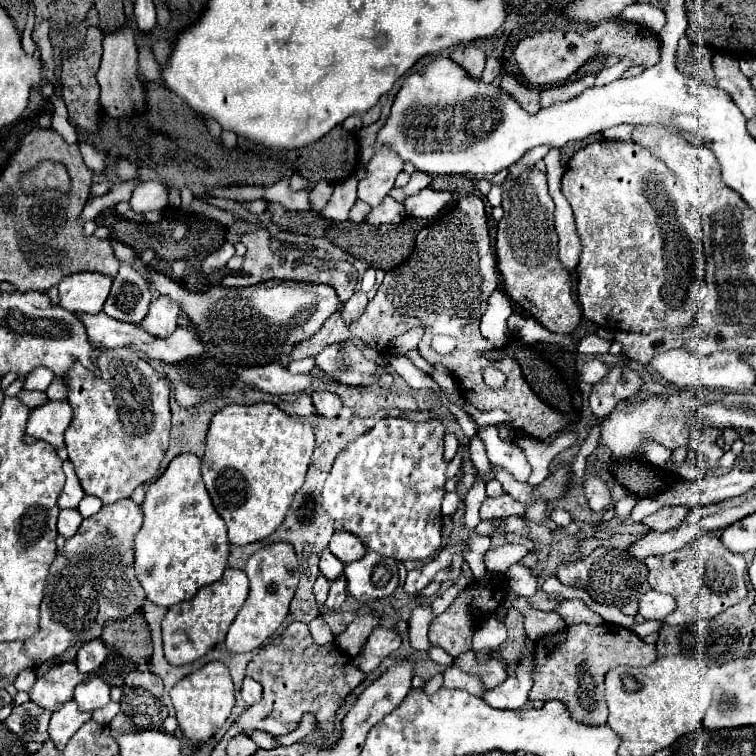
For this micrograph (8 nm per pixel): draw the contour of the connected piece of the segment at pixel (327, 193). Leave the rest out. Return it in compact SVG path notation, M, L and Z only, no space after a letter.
M318 182L312 190L310 190L310 208L312 210L322 210L328 200L332 196L332 184L328 182Z

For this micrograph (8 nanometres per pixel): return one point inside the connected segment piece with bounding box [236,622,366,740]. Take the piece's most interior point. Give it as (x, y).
(298, 676)

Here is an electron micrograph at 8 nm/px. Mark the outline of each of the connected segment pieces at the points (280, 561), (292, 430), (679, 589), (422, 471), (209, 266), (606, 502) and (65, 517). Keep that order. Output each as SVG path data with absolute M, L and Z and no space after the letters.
M272 542L272 544L256 550L248 558L244 572L250 580L250 594L248 594L244 606L240 608L238 616L230 624L230 630L224 640L226 650L234 652L234 654L242 654L242 652L260 648L276 632L276 628L282 624L282 620L288 614L288 606L290 606L290 600L294 598L294 590L298 586L298 576L300 576L298 558L296 558L290 542Z
M230 404L212 416L202 458L202 478L216 512L228 526L232 544L244 546L262 540L282 524L292 494L304 482L312 450L312 426L288 416L274 404Z
M712 532L698 534L684 548L662 556L662 566L648 574L648 582L656 592L674 596L676 610L668 614L666 624L688 624L696 620L710 620L726 608L738 604L746 596L746 562L740 554L724 550L720 538Z
M380 418L376 422L376 426L372 430L368 430L366 434L362 434L358 440L354 440L334 462L326 484L324 484L324 492L322 492L322 506L328 512L328 516L332 516L342 530L348 530L352 534L358 534L358 538L366 544L366 548L376 550L378 554L396 558L396 560L424 560L428 556L432 556L440 544L442 544L442 514L440 514L440 502L444 498L444 482L446 482L446 462L444 462L444 426L440 420L426 420L426 422L410 422L406 418Z
M224 242L216 252L212 252L210 256L204 258L204 262L202 262L202 272L208 276L208 274L212 274L214 270L224 268L226 262L228 262L232 256L234 256L234 244Z
M596 474L588 476L586 496L588 496L588 502L590 502L592 510L606 510L606 508L610 508L614 504L606 480L600 478L600 476L596 476Z
M60 510L60 516L58 516L58 532L64 538L70 538L72 534L76 534L80 522L82 522L82 516L78 514L78 510Z

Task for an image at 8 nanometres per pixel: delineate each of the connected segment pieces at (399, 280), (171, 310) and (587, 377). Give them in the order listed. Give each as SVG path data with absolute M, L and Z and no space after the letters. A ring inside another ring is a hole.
M466 196L454 206L448 206L440 212L440 216L426 226L418 238L416 248L408 262L396 266L396 270L388 270L384 276L384 282L380 284L376 296L368 302L362 316L358 316L354 322L346 324L340 314L330 318L326 326L318 334L314 334L310 340L304 340L302 344L294 346L290 352L290 360L302 360L316 356L324 350L324 346L348 340L348 338L360 338L366 346L370 346L376 352L384 352L390 342L408 332L414 326L424 326L424 338L422 338L422 356L430 360L432 364L442 364L448 368L450 374L460 384L460 390L464 398L474 404L478 410L492 410L492 408L504 408L512 414L512 422L508 424L516 432L526 432L536 440L544 440L560 430L564 430L572 414L560 414L546 406L526 384L522 378L520 366L513 358L505 357L498 361L486 358L486 354L492 350L490 342L482 338L480 334L480 318L486 312L486 304L490 294L496 290L498 278L496 278L496 260L490 250L490 236L486 228L486 212L484 204L478 196ZM434 334L448 334L458 340L458 346L454 352L442 356L436 354L430 346L430 340ZM484 366L498 366L506 374L506 386L504 388L490 388L482 380Z
M158 296L148 312L148 318L140 322L140 326L156 338L168 338L176 328L178 328L178 318L180 318L180 306L172 302L168 296Z
M594 358L594 360L590 360L590 362L584 364L584 368L582 368L582 380L588 382L588 384L598 384L598 382L604 380L604 376L608 374L608 370L610 370L608 364L604 364L598 358Z

